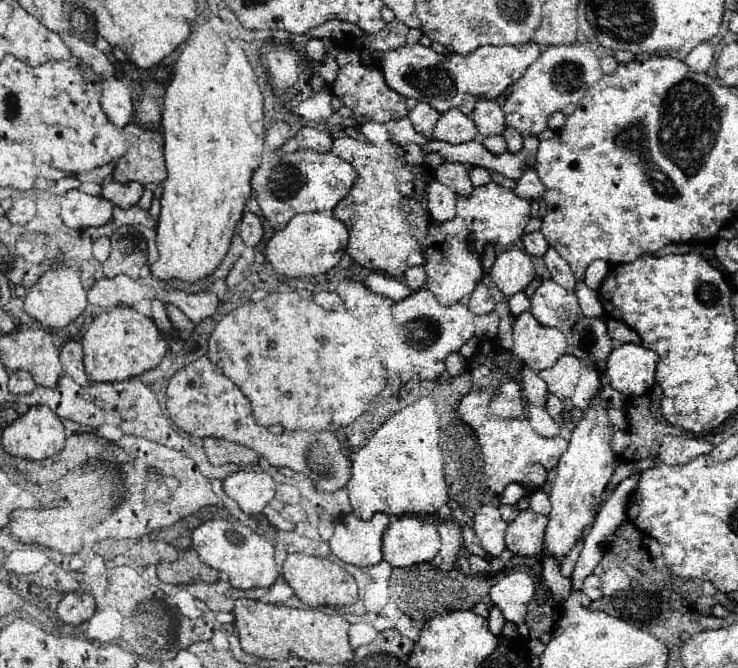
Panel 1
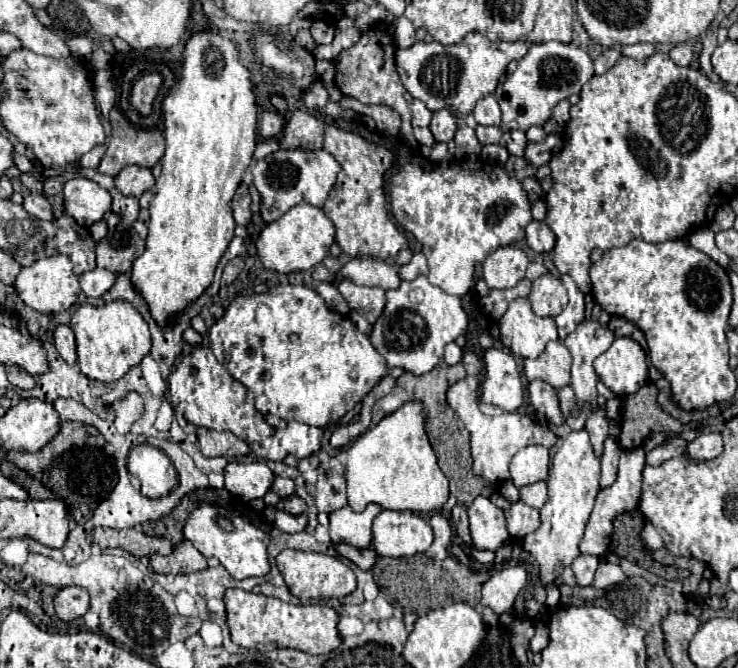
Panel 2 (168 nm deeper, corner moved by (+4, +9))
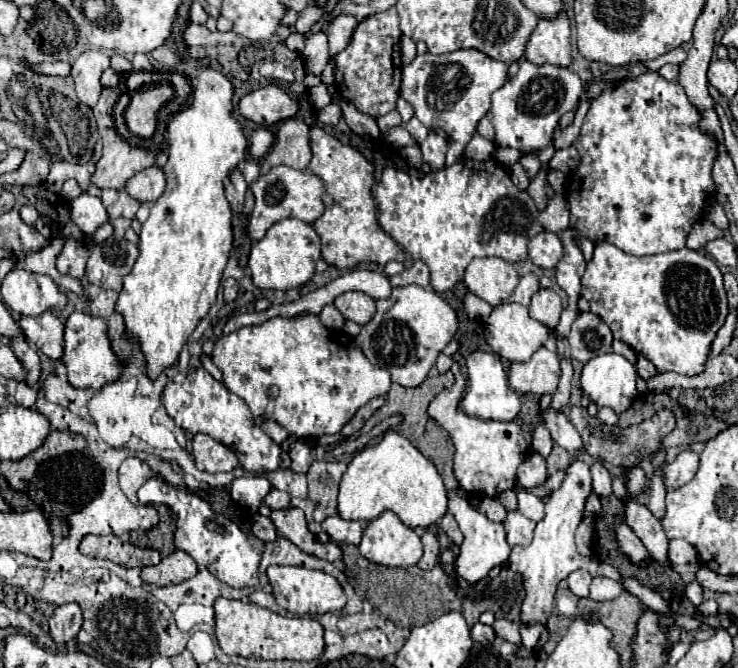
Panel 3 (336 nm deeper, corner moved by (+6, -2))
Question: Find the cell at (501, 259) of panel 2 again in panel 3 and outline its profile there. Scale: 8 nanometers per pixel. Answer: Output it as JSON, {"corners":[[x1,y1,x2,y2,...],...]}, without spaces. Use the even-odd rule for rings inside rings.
{"corners":[[500,257,474,259,464,275,470,293,482,297,490,305,504,303,516,289,518,279,514,265]]}

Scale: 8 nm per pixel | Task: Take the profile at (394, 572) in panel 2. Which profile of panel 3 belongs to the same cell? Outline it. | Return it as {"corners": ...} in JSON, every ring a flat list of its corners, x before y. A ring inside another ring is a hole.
{"corners":[[340,545,340,549,344,551,344,565,346,565,346,575,348,581,354,585,356,593,364,599,368,599,374,609,380,611,380,615,384,615,388,621,392,621,396,627,418,627,424,625,448,611,460,611,466,621,470,625,474,625,478,621,478,615,482,611,486,611,486,601,472,601,466,597,458,597,456,591,450,587,450,579,448,575,442,571,440,565,436,565,432,571,422,571,420,567,384,567,384,565,376,565,370,563,364,569,364,557,358,553,356,547,352,545]]}

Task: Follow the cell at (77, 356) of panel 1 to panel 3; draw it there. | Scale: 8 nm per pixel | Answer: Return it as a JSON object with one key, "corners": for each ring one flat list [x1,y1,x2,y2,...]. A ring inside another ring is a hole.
{"corners":[[46,311,40,317,20,317,20,327,28,341,34,341,36,347,54,361,64,357,64,325,58,317]]}

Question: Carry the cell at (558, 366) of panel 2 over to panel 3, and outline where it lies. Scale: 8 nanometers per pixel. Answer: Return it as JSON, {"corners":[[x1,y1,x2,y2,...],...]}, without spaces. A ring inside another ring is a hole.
{"corners":[[540,347,530,361,510,367,510,387,518,393,556,395,560,381,560,357,546,347]]}

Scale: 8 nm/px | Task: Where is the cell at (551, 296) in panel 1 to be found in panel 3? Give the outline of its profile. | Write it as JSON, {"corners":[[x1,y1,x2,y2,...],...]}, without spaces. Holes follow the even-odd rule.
{"corners":[[540,289,538,293,532,295,528,309,530,309,532,319,544,323,548,329,554,329,560,321,562,301,554,289]]}

